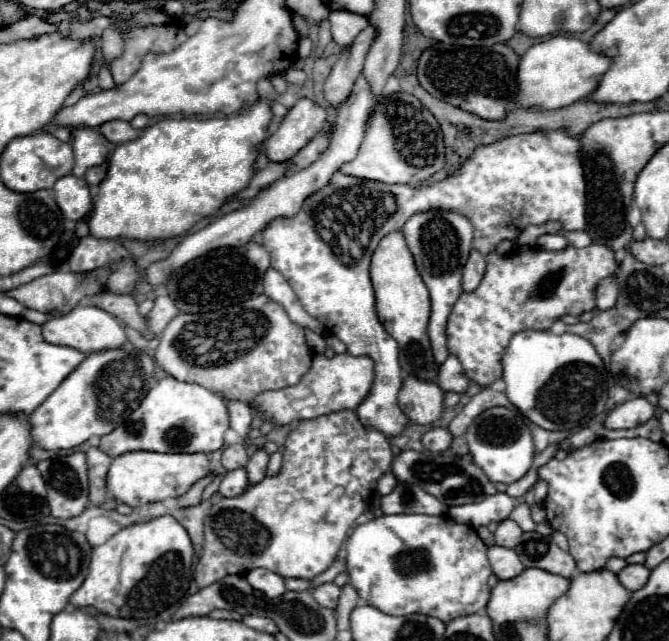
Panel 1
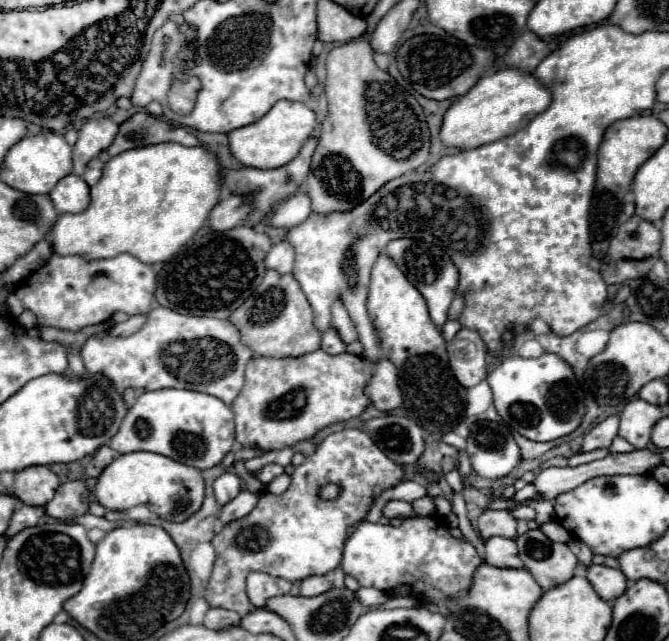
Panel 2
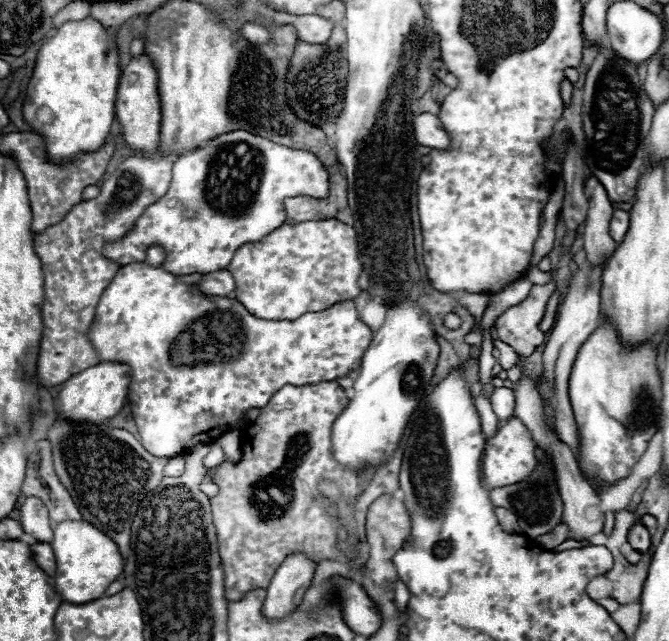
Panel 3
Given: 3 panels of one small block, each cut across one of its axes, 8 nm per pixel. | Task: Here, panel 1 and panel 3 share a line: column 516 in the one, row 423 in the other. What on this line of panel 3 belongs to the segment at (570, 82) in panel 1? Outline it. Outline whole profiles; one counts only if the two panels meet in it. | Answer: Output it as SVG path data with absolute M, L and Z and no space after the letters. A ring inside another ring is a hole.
M102 362L102 364L90 366L62 384L62 390L58 394L58 416L62 416L64 420L70 420L70 422L102 424L104 420L114 418L122 410L122 406L126 402L130 380L132 380L130 368L124 364Z

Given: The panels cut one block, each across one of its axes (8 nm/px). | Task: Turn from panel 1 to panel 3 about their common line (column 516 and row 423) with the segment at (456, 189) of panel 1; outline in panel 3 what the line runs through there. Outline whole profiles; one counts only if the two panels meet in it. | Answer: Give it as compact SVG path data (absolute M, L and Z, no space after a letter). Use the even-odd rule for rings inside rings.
M134 262L134 264L122 266L118 270L118 274L112 278L112 282L108 284L108 288L104 290L104 294L100 296L100 302L98 302L98 308L96 308L96 316L94 316L92 326L88 330L88 338L90 338L92 346L96 348L96 352L100 354L102 362L120 362L120 364L128 364L132 368L132 382L130 382L130 388L128 388L128 402L138 406L138 408L132 408L132 416L134 416L142 446L150 454L154 454L158 458L174 458L174 456L182 454L184 450L192 448L198 442L212 442L212 440L220 438L224 432L236 428L238 420L246 414L246 410L266 406L268 400L272 398L272 394L278 392L286 384L306 386L306 384L330 382L330 380L336 380L340 376L346 376L350 370L360 366L364 350L368 348L368 344L372 340L372 330L358 318L358 312L356 312L356 306L354 306L352 300L338 302L332 308L322 310L322 312L304 314L304 316L300 316L296 320L264 320L264 318L252 316L238 300L220 298L220 296L206 296L200 290L196 290L192 284L180 282L172 272L166 272L160 266L152 268L152 266L144 264L144 262ZM204 432L210 432L210 438L192 438L192 436L198 436L198 434L204 434Z

